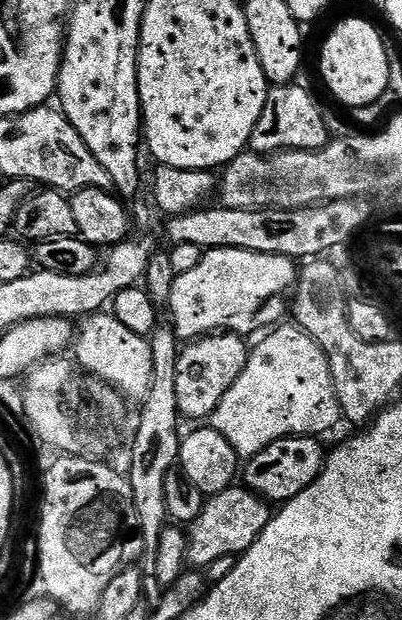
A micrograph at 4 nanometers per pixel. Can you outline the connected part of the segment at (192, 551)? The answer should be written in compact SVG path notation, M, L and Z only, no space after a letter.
M234 486L208 497L199 518L195 518L187 528L185 559L188 567L193 570L208 570L211 562L219 562L219 558L238 557L246 552L269 525L269 508L270 501L256 496L244 486Z

